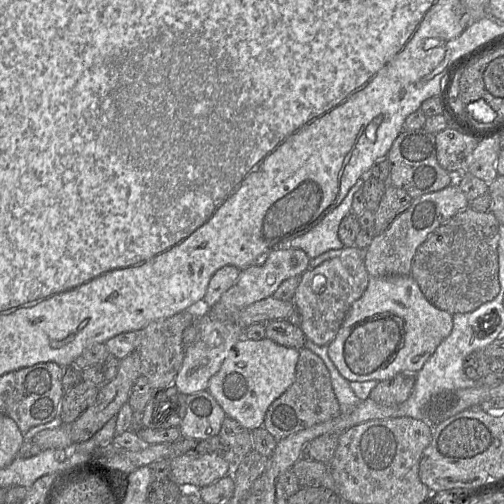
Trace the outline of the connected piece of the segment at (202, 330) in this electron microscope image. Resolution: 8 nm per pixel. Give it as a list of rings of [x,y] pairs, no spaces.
[[[276,249],[247,268],[240,270],[235,266],[227,265],[213,274],[203,298],[204,306],[208,310],[197,317],[197,340],[185,348],[183,363],[174,381],[180,394],[189,395],[207,390],[210,378],[219,372],[224,359],[244,337],[244,329],[232,321],[231,312],[239,312],[257,301],[272,297],[283,281],[301,276],[307,271],[309,262],[310,258],[301,249]]]

